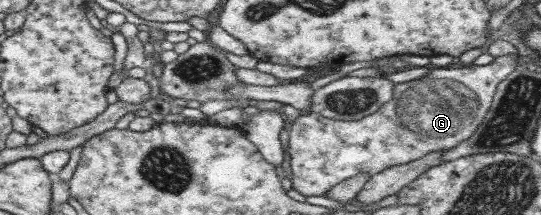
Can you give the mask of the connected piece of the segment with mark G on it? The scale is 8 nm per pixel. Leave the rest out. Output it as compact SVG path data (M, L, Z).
M518 56L498 57L493 63L474 65L471 68L467 65L463 68L434 67L432 71L428 71L428 75L420 79L396 84L392 101L384 103L377 113L358 121L336 121L318 113L298 117L289 135L292 188L305 197L324 195L328 189L354 175L368 172L368 176L371 176L388 167L420 159L430 152L456 147L482 124L490 110L497 85L516 69Z

